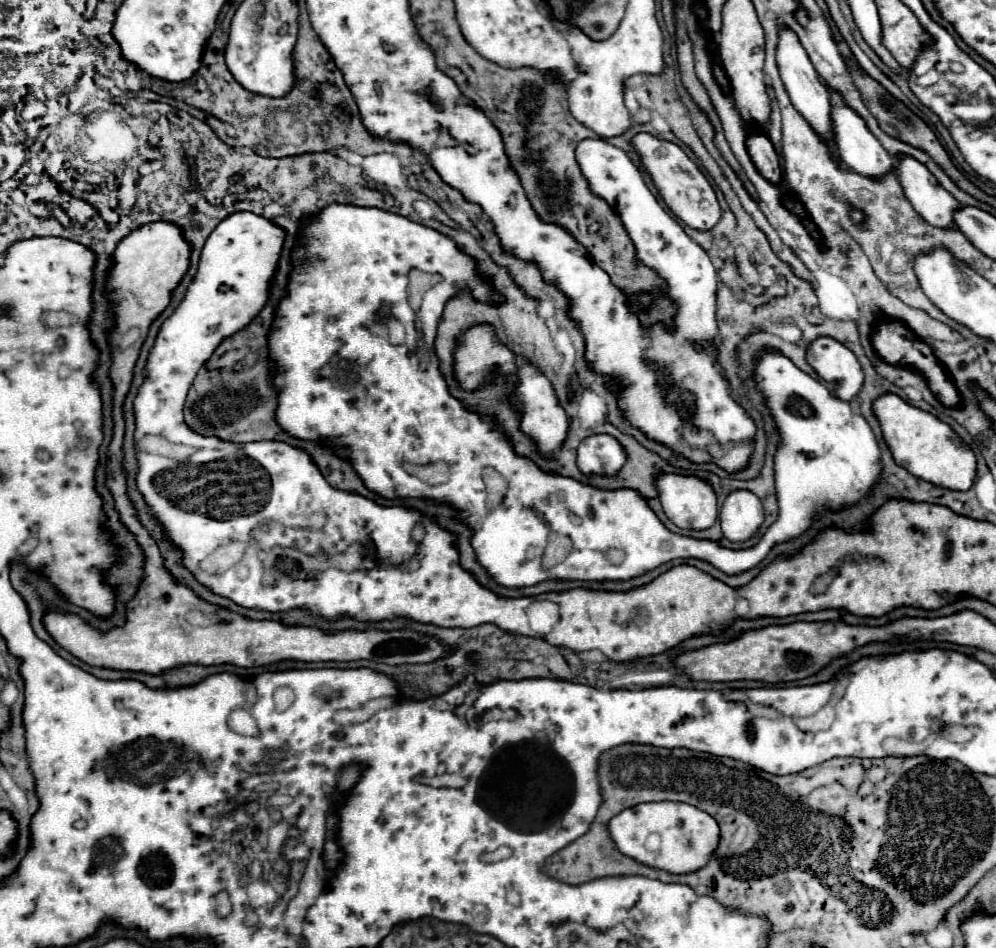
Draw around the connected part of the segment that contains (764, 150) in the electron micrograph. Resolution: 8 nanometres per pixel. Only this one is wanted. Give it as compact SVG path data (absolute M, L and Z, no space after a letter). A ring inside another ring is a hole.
M749 124L749 136L747 136L747 150L749 150L749 156L755 164L755 168L761 172L761 176L767 178L771 184L779 186L783 182L779 156L775 152L771 140L767 138L767 134L763 134L761 130L757 130L751 124Z

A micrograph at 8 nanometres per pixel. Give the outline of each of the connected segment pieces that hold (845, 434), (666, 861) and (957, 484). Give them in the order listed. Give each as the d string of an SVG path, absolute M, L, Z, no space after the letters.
M769 346L761 348L759 356L753 360L753 368L755 368L753 380L765 398L765 406L769 408L769 414L771 414L773 422L777 424L777 434L779 434L779 446L777 446L777 452L773 458L779 516L767 528L763 538L747 550L729 550L729 548L721 546L719 542L703 540L703 560L711 562L715 568L719 568L727 574L739 574L739 572L745 572L745 570L757 566L767 556L767 552L771 550L773 544L785 542L785 540L795 538L801 532L805 532L809 528L811 520L817 514L821 514L825 508L839 508L839 506L857 502L863 494L867 494L867 490L873 486L875 478L881 472L879 446L875 442L875 436L873 436L869 424L865 422L865 418L851 410L849 402L833 396L819 380L805 374L801 368L797 368L787 356L783 356L775 348L769 348Z
M647 802L627 808L627 817L609 820L607 828L621 854L669 874L689 874L703 868L715 854L721 836L711 814L683 802Z
M881 394L873 402L873 414L877 416L883 438L899 466L909 470L913 476L927 480L935 486L949 490L969 490L975 480L975 454L973 450L951 430L949 424L941 422L929 412L923 412L907 404L897 394Z

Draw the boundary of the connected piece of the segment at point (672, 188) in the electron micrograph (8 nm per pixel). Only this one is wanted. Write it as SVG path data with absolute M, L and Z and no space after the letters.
M641 132L633 136L631 146L639 152L641 162L649 172L653 184L657 186L659 194L663 196L665 204L681 222L697 230L711 230L717 224L717 220L721 218L721 206L717 202L715 190L709 184L709 180L703 176L703 172L697 168L697 164L677 144Z

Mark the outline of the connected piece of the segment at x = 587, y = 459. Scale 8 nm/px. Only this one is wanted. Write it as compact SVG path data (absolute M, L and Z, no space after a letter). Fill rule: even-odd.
M593 434L581 440L577 464L583 474L607 474L613 476L627 462L627 452L621 442L609 434Z

